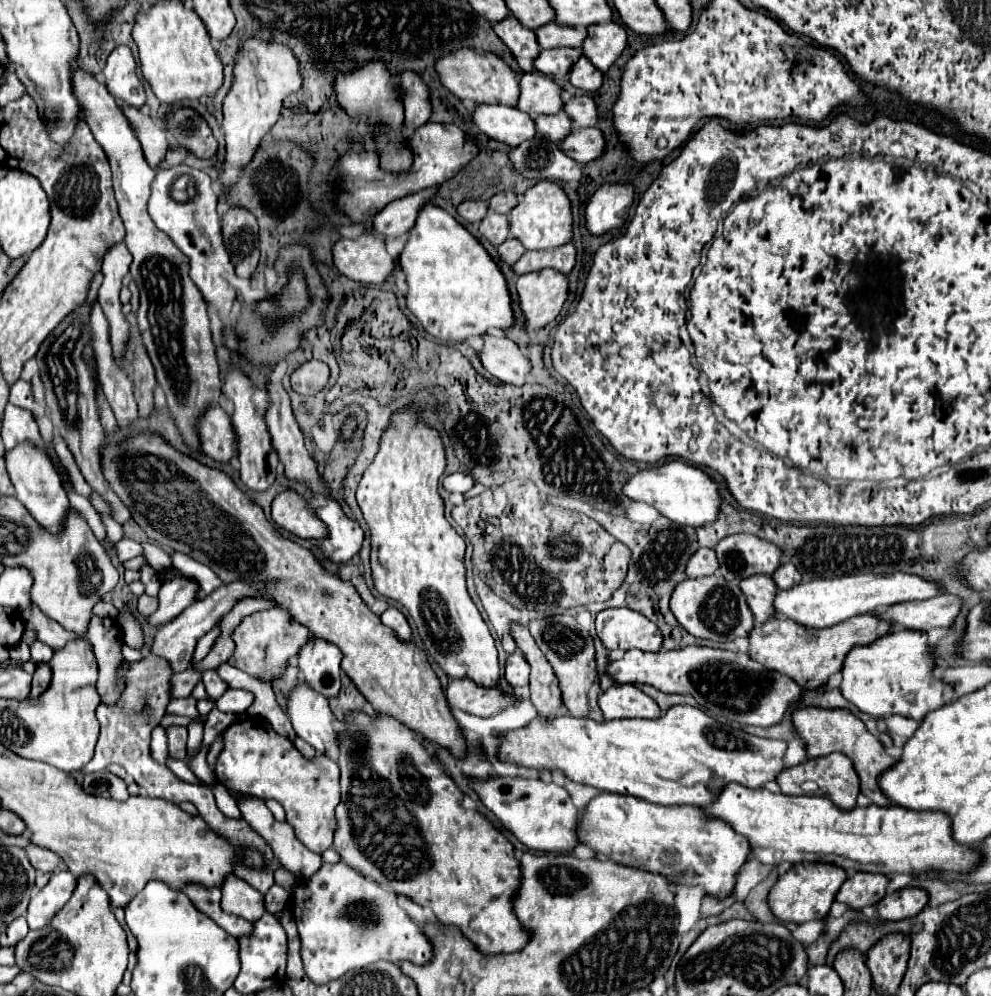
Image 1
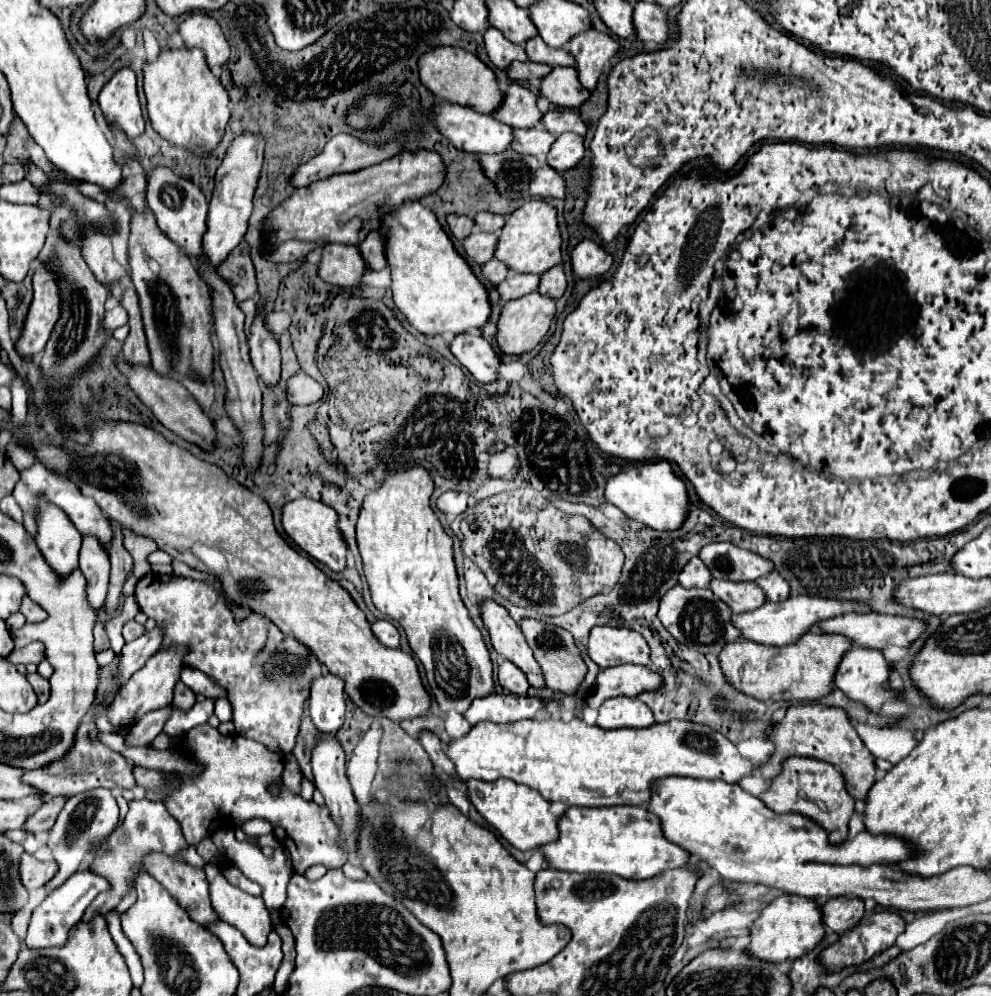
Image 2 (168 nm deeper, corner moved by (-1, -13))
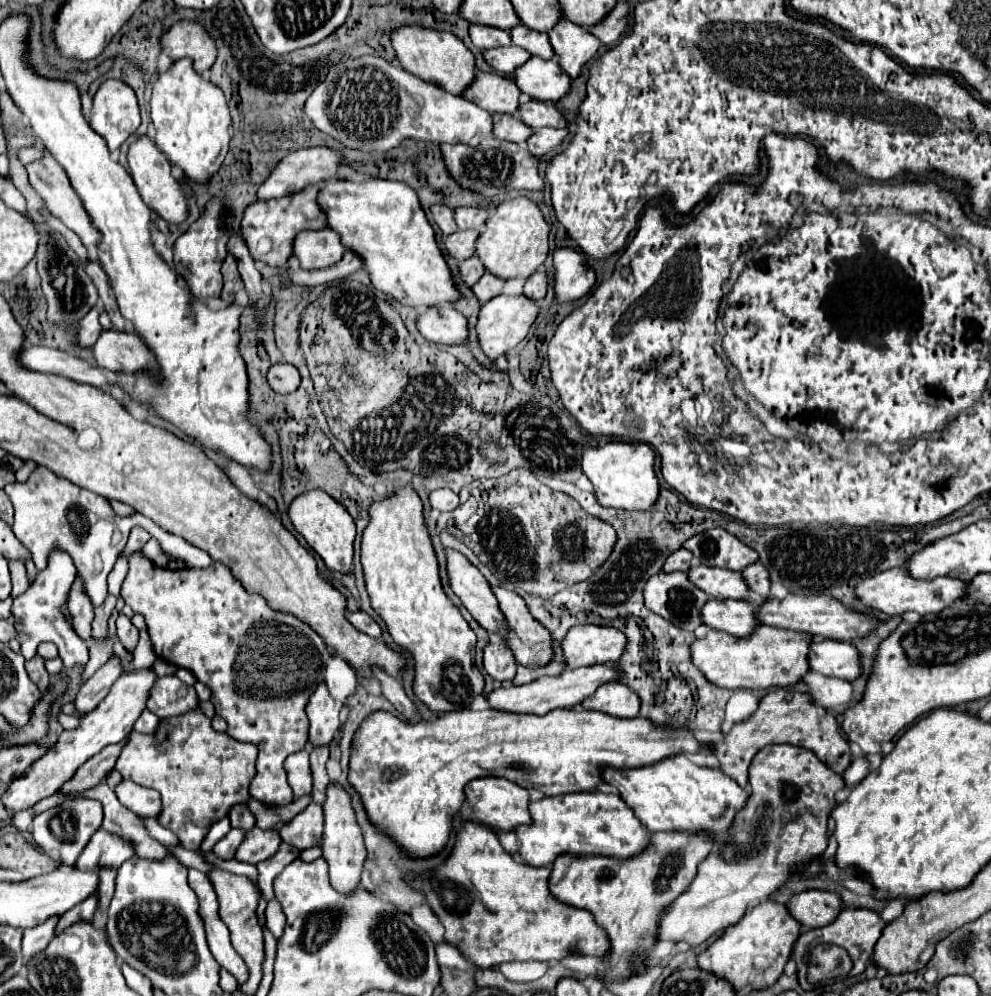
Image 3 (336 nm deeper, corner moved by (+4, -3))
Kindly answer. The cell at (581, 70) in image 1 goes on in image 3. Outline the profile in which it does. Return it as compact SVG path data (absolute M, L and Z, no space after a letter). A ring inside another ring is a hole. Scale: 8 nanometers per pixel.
M539 56L529 58L521 68L517 68L515 82L521 92L531 98L549 102L561 100L571 88L571 78L567 72L563 72L563 68L559 68L553 60L543 60Z

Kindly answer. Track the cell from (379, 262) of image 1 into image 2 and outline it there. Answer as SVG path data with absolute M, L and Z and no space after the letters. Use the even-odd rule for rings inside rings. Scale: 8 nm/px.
M326 244L322 250L322 258L318 264L318 276L342 288L352 288L360 284L366 272L364 260L360 258L360 250L356 246L346 244Z

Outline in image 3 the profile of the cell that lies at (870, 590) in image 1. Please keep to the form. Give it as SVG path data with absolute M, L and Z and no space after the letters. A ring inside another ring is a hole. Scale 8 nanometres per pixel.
M711 598L701 614L703 614L703 624L715 630L723 630L731 636L751 636L759 624L755 620L755 608L759 608L761 600L715 600Z

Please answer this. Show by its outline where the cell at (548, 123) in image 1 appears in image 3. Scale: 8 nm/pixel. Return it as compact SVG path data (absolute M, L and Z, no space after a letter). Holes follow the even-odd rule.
M493 114L493 124L495 124L495 136L499 140L517 142L517 144L525 144L529 136L533 136L535 132L533 128L527 128L527 124L519 120L519 116L511 114Z

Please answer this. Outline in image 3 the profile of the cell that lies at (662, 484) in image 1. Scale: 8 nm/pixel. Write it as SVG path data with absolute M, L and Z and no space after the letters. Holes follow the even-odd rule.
M607 442L605 446L585 448L583 472L595 486L595 496L605 508L649 510L659 496L659 478L655 474L655 450L639 442Z

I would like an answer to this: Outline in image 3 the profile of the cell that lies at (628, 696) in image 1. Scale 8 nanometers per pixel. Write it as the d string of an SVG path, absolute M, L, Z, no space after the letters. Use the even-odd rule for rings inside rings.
M609 682L599 686L593 696L583 700L581 706L585 710L599 710L617 718L635 718L639 716L641 700L625 684Z

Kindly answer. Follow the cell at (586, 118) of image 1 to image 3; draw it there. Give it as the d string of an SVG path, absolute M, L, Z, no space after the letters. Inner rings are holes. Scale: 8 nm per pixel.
M529 100L525 104L521 104L519 108L519 116L521 120L539 130L539 128L545 128L545 126L553 126L553 128L559 128L559 126L569 126L569 122L565 120L565 116L555 108L555 104L551 102L541 102L541 100Z

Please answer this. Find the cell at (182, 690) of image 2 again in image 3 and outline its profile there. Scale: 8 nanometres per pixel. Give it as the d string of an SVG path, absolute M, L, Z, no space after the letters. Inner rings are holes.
M157 658L151 668L154 670L158 677L173 675L176 673L177 670L177 667L175 665L169 664L168 662L165 662L160 658Z

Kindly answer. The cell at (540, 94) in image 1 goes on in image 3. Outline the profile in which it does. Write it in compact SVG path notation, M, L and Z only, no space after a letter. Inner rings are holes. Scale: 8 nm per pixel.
M477 72L475 82L463 92L463 96L491 114L515 114L521 92L513 78L495 72Z

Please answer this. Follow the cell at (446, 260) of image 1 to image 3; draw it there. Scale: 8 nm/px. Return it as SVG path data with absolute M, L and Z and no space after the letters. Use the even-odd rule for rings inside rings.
M333 178L325 182L317 202L327 214L327 226L341 234L343 246L363 258L377 290L411 308L431 308L431 304L455 304L461 300L447 260L437 246L435 230L413 188L391 180L353 182Z

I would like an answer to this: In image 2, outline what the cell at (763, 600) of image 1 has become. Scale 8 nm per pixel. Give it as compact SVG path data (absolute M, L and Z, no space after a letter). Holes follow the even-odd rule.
M712 578L710 590L736 614L742 614L744 610L754 610L756 606L762 606L766 602L764 592L760 590L760 586L756 586L756 582L724 582Z

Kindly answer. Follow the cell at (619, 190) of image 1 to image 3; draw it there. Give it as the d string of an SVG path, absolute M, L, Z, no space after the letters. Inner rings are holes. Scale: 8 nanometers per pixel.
M557 248L555 250L555 294L557 302L569 302L585 296L595 284L595 272L587 266L585 256L575 248Z

